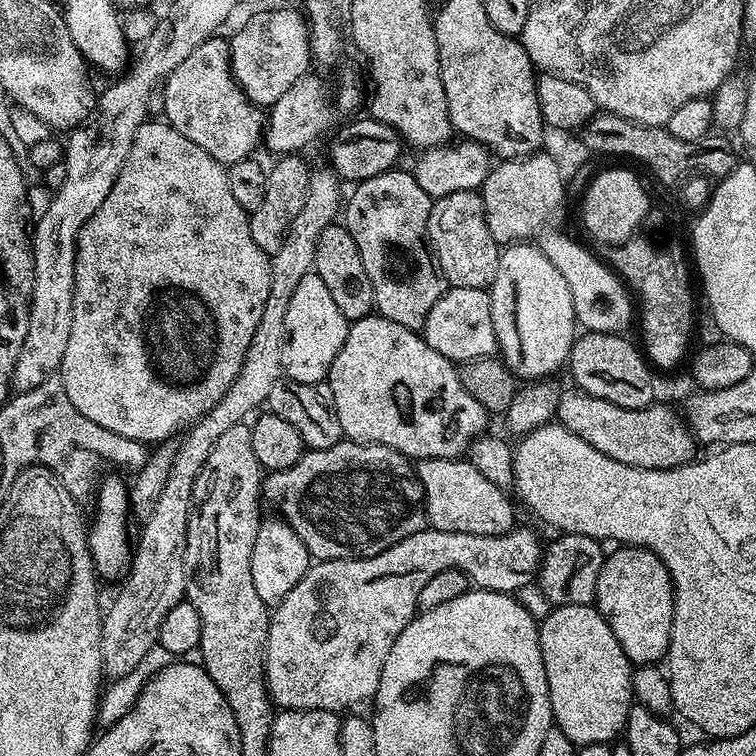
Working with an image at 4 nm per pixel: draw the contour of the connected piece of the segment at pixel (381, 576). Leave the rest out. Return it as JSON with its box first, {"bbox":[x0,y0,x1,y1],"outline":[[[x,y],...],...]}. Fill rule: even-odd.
{"bbox":[264,526,542,713],"outline":[[[431,526],[425,527],[424,531],[418,534],[410,534],[410,538],[402,538],[394,546],[382,550],[382,554],[373,556],[361,556],[354,560],[322,560],[313,563],[303,578],[282,598],[282,602],[275,605],[268,622],[268,637],[264,647],[264,681],[268,687],[268,696],[272,699],[273,705],[277,709],[287,710],[289,708],[313,708],[314,710],[326,710],[327,712],[343,713],[345,710],[352,710],[355,704],[360,704],[363,700],[371,701],[378,690],[378,682],[382,678],[382,666],[386,666],[386,658],[390,658],[390,646],[398,642],[398,634],[406,630],[406,626],[411,620],[415,620],[418,615],[416,603],[418,594],[422,594],[422,586],[434,578],[434,574],[442,574],[442,570],[458,570],[468,576],[469,581],[477,589],[485,592],[506,592],[515,594],[518,589],[527,584],[533,583],[537,579],[540,571],[540,562],[542,559],[542,540],[535,536],[528,528],[514,526],[508,532],[502,534],[466,534],[465,532],[447,532],[438,530]]]}

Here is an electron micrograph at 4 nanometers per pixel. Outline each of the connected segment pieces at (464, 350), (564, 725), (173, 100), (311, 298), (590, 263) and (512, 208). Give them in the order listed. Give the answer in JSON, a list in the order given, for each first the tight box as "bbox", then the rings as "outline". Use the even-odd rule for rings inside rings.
[{"bbox":[422,287,498,362],"outline":[[[449,287],[440,295],[438,302],[434,302],[430,314],[426,314],[422,335],[426,343],[438,350],[438,354],[453,362],[496,356],[498,349],[494,334],[491,295],[483,288]]]},{"bbox":[539,604,634,746],"outline":[[[561,604],[553,607],[552,613],[545,620],[539,621],[540,625],[540,645],[542,646],[542,666],[546,666],[546,678],[548,679],[548,689],[550,690],[550,706],[552,707],[552,719],[555,727],[570,738],[570,742],[577,746],[585,744],[608,744],[615,741],[616,735],[625,731],[628,722],[628,712],[632,709],[634,697],[632,694],[632,670],[634,665],[626,658],[622,646],[618,646],[618,638],[614,638],[614,630],[610,630],[607,616],[603,616],[592,604]]]},{"bbox":[162,35,266,166],"outline":[[[223,35],[211,36],[198,50],[190,50],[190,55],[170,74],[162,85],[162,95],[165,98],[163,119],[171,124],[178,134],[186,134],[190,142],[202,146],[206,154],[210,154],[219,164],[225,166],[234,162],[242,162],[253,155],[256,147],[261,147],[266,123],[266,112],[261,105],[250,102],[240,88],[240,84],[232,77],[230,63],[230,44]]]},{"bbox":[282,271,350,385],"outline":[[[310,271],[294,290],[294,298],[290,298],[290,306],[286,310],[286,334],[282,342],[283,375],[294,382],[323,385],[328,378],[330,366],[334,366],[334,358],[338,358],[338,350],[346,342],[350,322],[338,310],[334,298],[330,295],[326,282],[315,272]]]},{"bbox":[542,232,634,332],"outline":[[[552,232],[542,241],[544,253],[548,261],[566,278],[566,286],[570,286],[570,302],[574,302],[576,323],[581,329],[590,332],[625,331],[624,327],[634,320],[634,300],[619,275],[603,259],[600,260],[584,244],[563,236],[560,232]]]},{"bbox":[479,152,566,246],"outline":[[[545,152],[495,163],[486,182],[479,189],[491,237],[501,246],[531,239],[561,206],[566,192],[564,182],[566,176],[558,168],[554,158]]]}]

